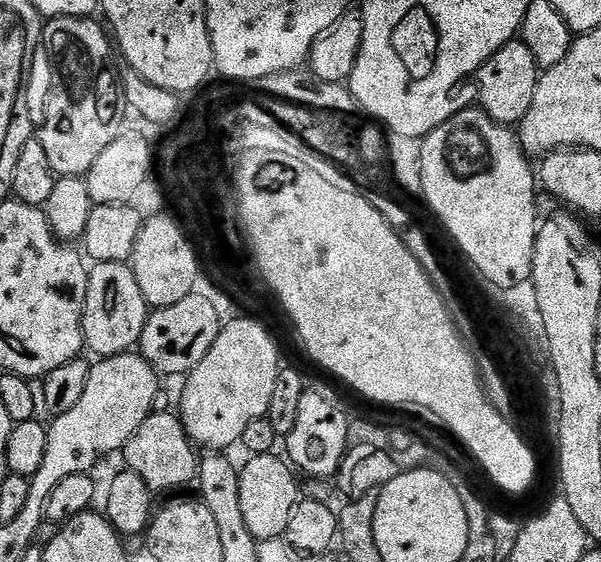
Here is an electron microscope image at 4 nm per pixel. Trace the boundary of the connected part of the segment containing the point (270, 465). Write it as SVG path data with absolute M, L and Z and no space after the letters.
M259 453L250 456L248 460L239 469L239 504L243 506L243 520L258 542L270 541L276 537L284 538L299 502L297 481L293 478L294 470L288 460L280 461L273 453Z

